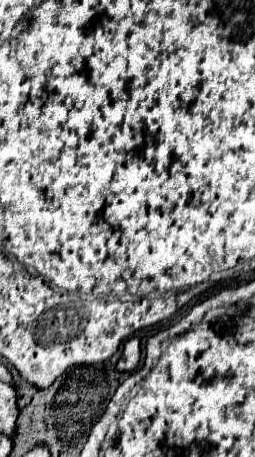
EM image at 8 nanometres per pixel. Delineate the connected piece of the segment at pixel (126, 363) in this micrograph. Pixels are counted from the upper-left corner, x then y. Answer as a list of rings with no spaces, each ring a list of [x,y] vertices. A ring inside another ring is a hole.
[[[133,336],[133,338],[129,338],[127,342],[125,342],[125,348],[123,348],[123,356],[119,358],[119,362],[117,362],[117,370],[119,372],[131,372],[131,370],[135,370],[137,368],[137,364],[139,364],[139,348],[141,348],[141,340],[137,338],[137,336]]]

